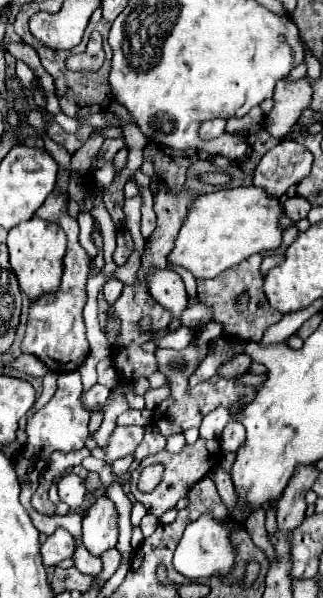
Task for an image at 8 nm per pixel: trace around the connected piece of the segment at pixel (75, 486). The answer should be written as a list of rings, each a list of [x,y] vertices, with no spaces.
[[[74,473],[63,476],[57,483],[60,501],[66,503],[72,510],[79,509],[85,499],[84,480]]]

